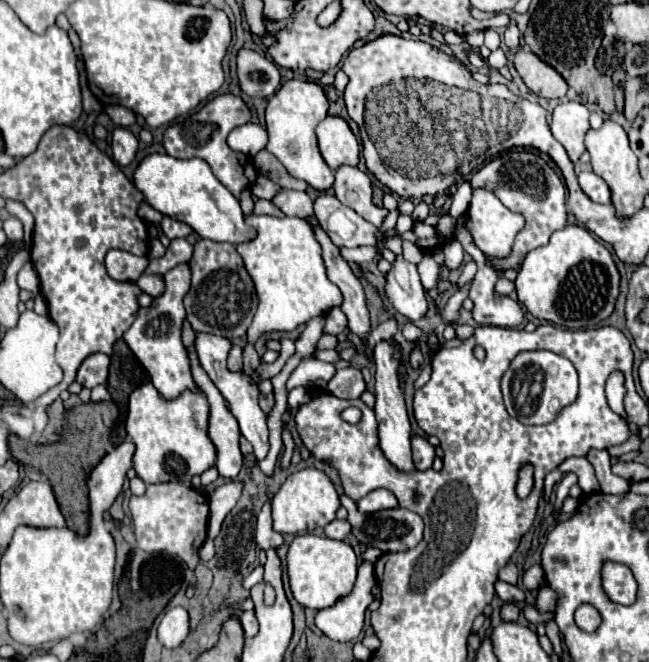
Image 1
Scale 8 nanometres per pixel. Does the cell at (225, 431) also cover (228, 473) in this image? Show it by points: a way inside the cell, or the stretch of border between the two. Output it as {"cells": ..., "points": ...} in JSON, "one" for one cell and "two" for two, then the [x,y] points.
{"cells":"one","points":[[226,452]]}

